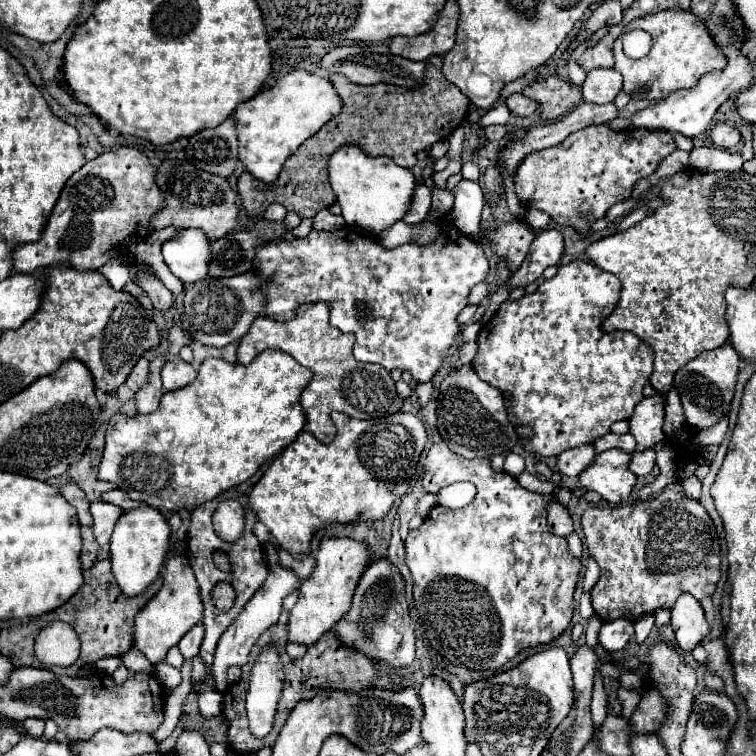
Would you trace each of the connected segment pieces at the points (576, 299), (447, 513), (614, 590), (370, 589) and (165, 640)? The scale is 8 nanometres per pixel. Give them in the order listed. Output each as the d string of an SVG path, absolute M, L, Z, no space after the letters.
M572 261L560 265L552 279L546 279L536 293L516 301L504 301L478 335L478 353L472 361L474 371L486 383L500 391L512 393L512 419L534 429L534 437L524 443L530 453L540 457L556 457L566 449L594 443L600 435L610 433L612 423L630 419L636 403L644 399L642 389L650 379L654 353L648 345L628 333L604 333L602 321L606 313L616 309L620 301L620 279L598 269L588 261Z
M444 441L440 443L434 443L428 451L428 457L426 457L426 473L424 473L424 479L422 479L422 485L426 491L440 491L442 487L446 485L452 485L456 481L470 481L476 485L478 493L476 493L476 499L472 503L468 503L466 507L462 509L448 509L448 507L434 507L430 511L430 515L424 519L424 523L418 527L418 529L412 529L404 541L404 549L406 549L406 565L412 573L412 581L414 581L414 605L416 605L416 611L418 611L418 617L420 617L420 623L422 627L426 629L426 641L430 643L430 647L450 665L460 665L460 667L468 667L468 669L474 669L474 671L496 671L496 669L502 669L508 661L512 661L520 651L528 649L528 647L538 647L538 645L548 645L552 643L556 637L560 637L566 627L570 625L572 621L572 613L574 613L574 589L576 589L576 583L580 579L580 569L582 569L582 563L580 559L574 559L570 555L570 549L568 549L568 543L564 537L556 537L548 531L546 527L546 509L550 505L550 501L554 499L552 495L542 495L542 493L534 493L534 491L528 491L524 489L516 477L504 473L504 471L494 471L490 467L490 461L488 459L464 459L460 455L456 455L454 451L448 449L448 445Z
M668 483L660 493L644 501L618 507L590 507L582 515L582 529L590 557L600 567L600 579L592 589L592 605L602 621L628 619L636 621L658 609L672 609L682 593L690 593L696 601L712 597L720 581L720 541L716 527L706 509L682 493L682 483Z
M372 559L356 587L352 609L336 623L334 633L346 643L346 647L358 649L364 655L386 661L394 667L410 665L414 661L414 623L404 597L404 579L388 559Z
M172 555L168 563L164 565L164 585L154 595L154 599L136 615L134 625L134 647L138 647L146 659L156 665L166 659L166 653L170 647L178 645L178 641L202 621L204 607L200 599L200 589L196 583L196 577L192 573L192 567L184 555Z

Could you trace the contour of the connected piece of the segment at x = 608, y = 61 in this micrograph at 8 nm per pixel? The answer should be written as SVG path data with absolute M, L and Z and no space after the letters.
M618 25L612 27L600 41L598 45L586 49L582 53L582 57L578 59L578 65L584 71L592 71L592 69L612 69L614 67L614 55L612 55L612 45L618 37Z

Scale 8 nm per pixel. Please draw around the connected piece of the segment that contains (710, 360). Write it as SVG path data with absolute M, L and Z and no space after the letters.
M724 343L720 349L708 351L698 355L696 359L688 361L674 377L674 387L680 393L680 401L686 413L686 421L692 429L708 429L718 423L722 417L728 415L730 401L734 395L736 375L740 371L740 357L730 343Z

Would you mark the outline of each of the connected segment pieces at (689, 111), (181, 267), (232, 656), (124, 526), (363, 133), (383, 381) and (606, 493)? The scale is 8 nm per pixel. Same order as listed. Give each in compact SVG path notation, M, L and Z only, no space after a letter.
M736 39L736 43L732 43L732 47L724 49L724 55L728 57L728 63L724 69L720 71L710 71L706 75L700 77L698 85L692 89L682 89L682 91L674 91L670 93L666 99L662 99L658 105L648 107L640 113L636 113L632 117L632 127L636 129L664 129L664 131L680 131L686 137L698 137L704 133L704 129L710 125L714 113L718 111L718 107L728 101L734 93L744 91L752 85L754 81L754 65L748 63L746 55L740 55L740 47L744 45L746 39Z
M182 229L162 245L162 255L170 271L190 285L208 275L208 263L212 259L210 239L200 229Z
M272 565L270 567L270 575L266 579L266 583L262 585L262 589L256 591L256 595L250 599L250 603L246 603L246 607L242 609L242 613L232 621L232 625L224 631L224 635L220 637L220 643L216 647L216 655L214 655L214 663L208 671L208 675L214 679L214 685L216 685L216 691L224 693L228 689L228 679L226 679L226 673L230 667L238 665L246 665L248 663L248 657L250 657L250 649L254 647L256 639L268 629L272 627L278 617L280 617L280 611L282 611L282 599L290 593L290 591L296 591L300 587L298 583L298 577L296 573L292 573L290 569L284 569L282 565Z
M142 505L120 517L110 541L112 553L110 559L112 559L112 573L124 593L136 597L158 577L164 565L164 557L168 553L168 545L170 545L170 527L158 509Z
M438 55L428 59L428 81L412 91L396 85L346 89L346 85L342 85L342 75L332 75L330 79L344 101L344 109L286 159L280 177L268 185L268 191L276 197L264 197L262 181L256 181L250 173L244 171L240 175L238 195L250 215L260 215L270 203L280 203L288 211L296 211L300 217L314 217L320 209L326 209L336 201L328 181L328 159L336 149L344 145L358 145L370 157L390 157L400 167L414 167L416 151L444 141L466 119L470 107L470 99L462 95L456 85L444 79L442 57Z
M306 303L298 309L298 315L292 321L284 323L268 317L256 317L238 345L238 361L244 365L266 349L280 349L296 357L314 373L310 385L302 393L302 407L308 419L306 431L310 431L324 445L332 443L336 437L336 425L330 417L332 411L342 411L356 419L380 419L398 413L404 405L404 399L396 393L390 371L380 365L356 361L352 355L356 337L352 333L338 331L328 323L328 319L328 303Z
M608 449L596 455L594 465L580 473L580 483L588 491L598 491L604 501L618 505L632 493L636 475L628 471L630 455L620 449Z

